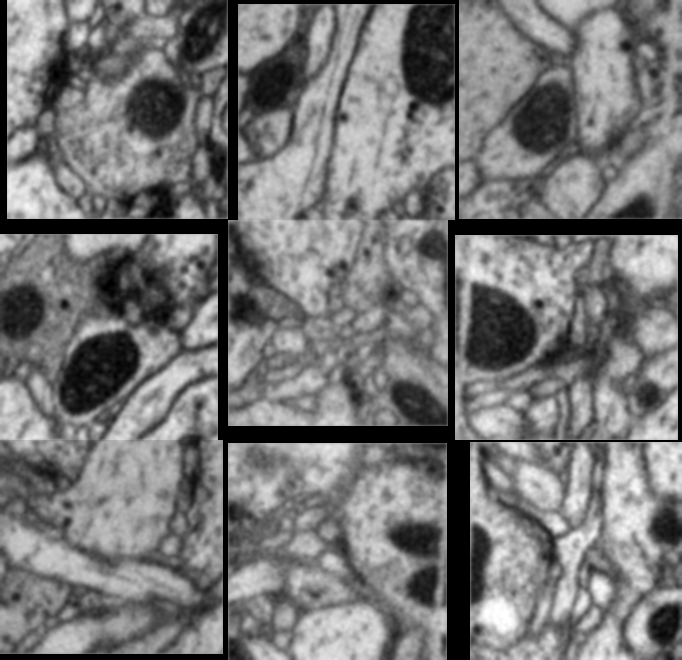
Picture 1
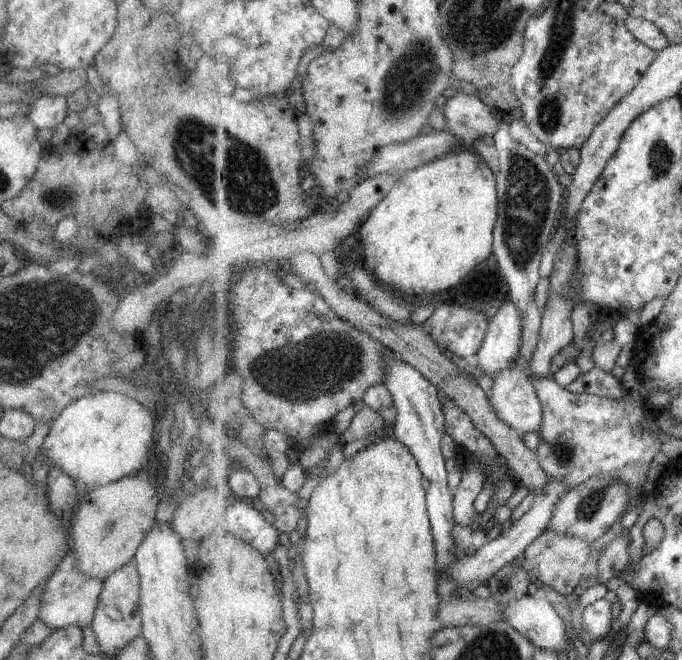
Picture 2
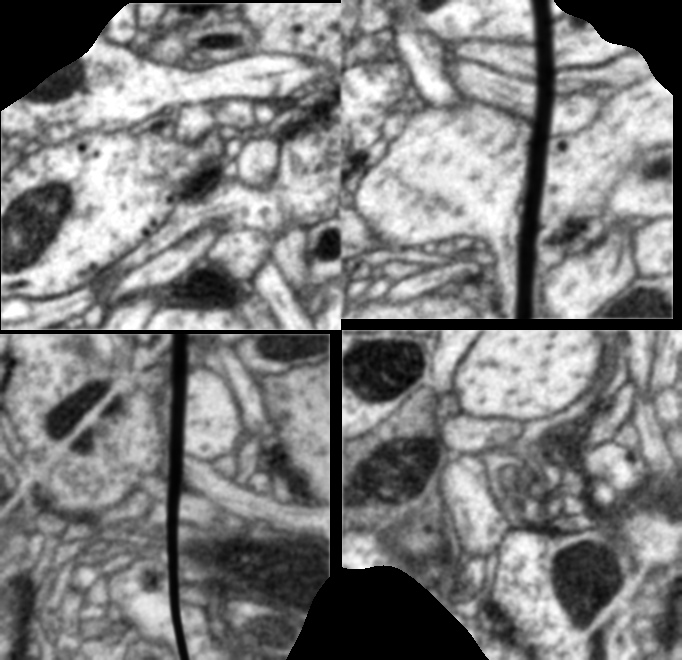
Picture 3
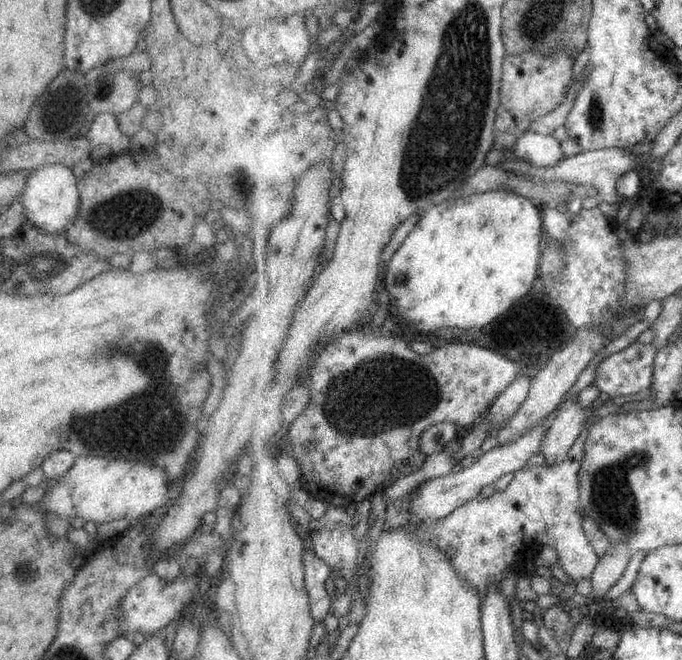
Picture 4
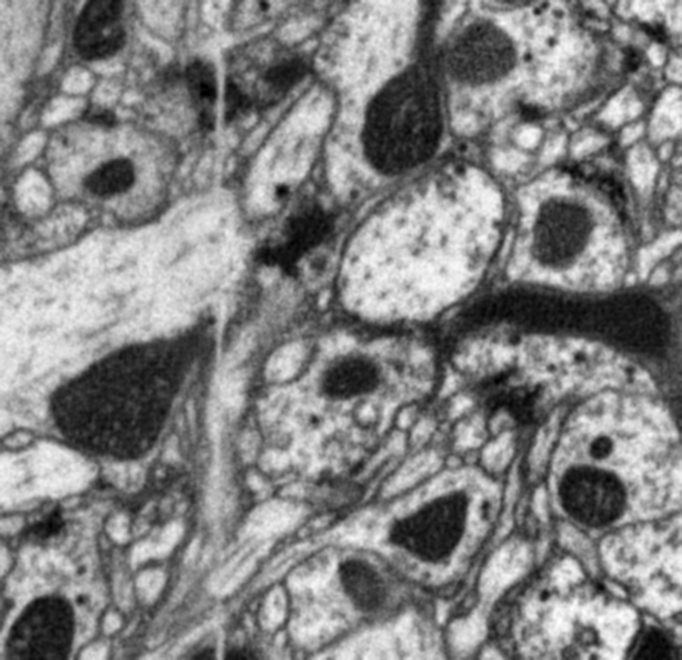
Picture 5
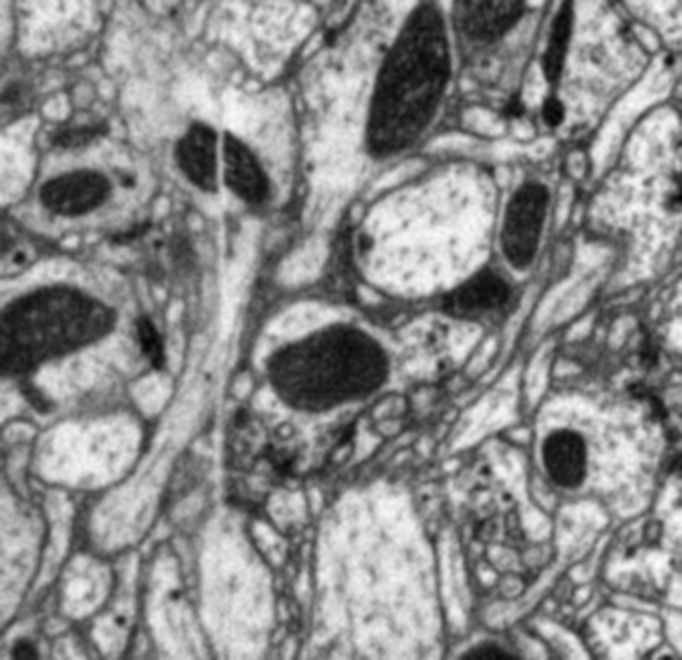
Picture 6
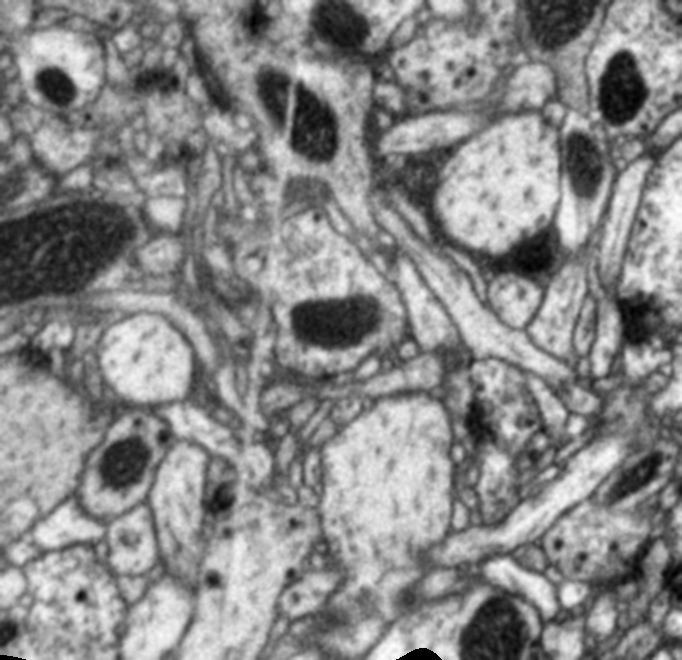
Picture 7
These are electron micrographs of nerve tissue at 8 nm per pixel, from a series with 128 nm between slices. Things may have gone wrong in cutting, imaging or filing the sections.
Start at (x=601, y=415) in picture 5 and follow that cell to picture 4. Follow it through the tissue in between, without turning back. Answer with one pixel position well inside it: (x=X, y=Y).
(x=650, y=478)

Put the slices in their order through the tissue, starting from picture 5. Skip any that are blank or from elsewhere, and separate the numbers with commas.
5, 4, 6, 2, 7, 3, 1

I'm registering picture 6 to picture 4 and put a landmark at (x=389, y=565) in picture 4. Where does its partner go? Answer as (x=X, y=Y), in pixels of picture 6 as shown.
(x=349, y=541)

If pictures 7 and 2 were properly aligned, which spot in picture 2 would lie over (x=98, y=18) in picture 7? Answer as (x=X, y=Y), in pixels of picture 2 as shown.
(x=18, y=99)

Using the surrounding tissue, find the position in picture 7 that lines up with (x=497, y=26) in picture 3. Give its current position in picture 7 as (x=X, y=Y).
(x=432, y=611)

